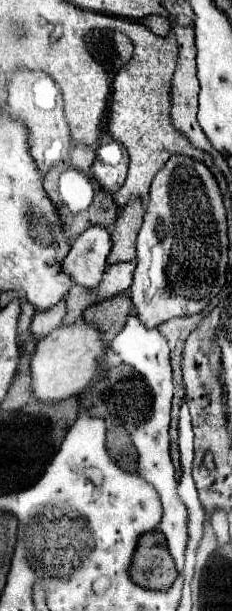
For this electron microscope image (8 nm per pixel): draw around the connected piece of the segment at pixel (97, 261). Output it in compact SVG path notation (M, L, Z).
M89 227L71 245L69 255L63 261L63 273L85 289L97 289L111 251L111 239L107 229Z

